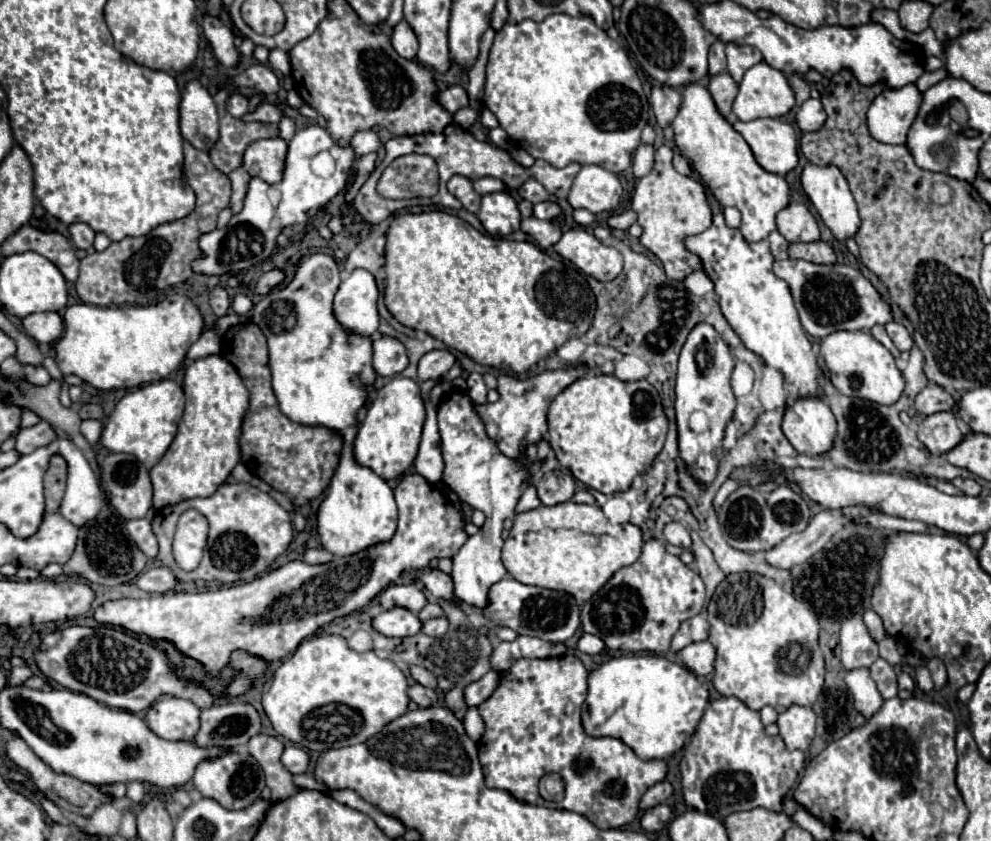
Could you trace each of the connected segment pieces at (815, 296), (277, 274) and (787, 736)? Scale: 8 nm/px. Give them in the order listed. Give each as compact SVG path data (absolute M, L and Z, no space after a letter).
M789 257L783 261L775 261L773 271L777 277L789 283L801 325L809 335L817 339L823 339L841 329L871 329L873 325L885 325L895 317L891 305L879 295L871 281L851 265L817 265L811 261Z
M273 269L273 271L267 271L267 273L263 273L261 277L259 277L259 281L255 283L255 293L259 293L259 295L265 295L265 293L269 293L273 287L277 287L281 281L283 281L283 271L279 271L279 269Z
M791 705L785 713L779 715L779 735L783 737L787 749L805 751L815 737L815 713L811 707Z

